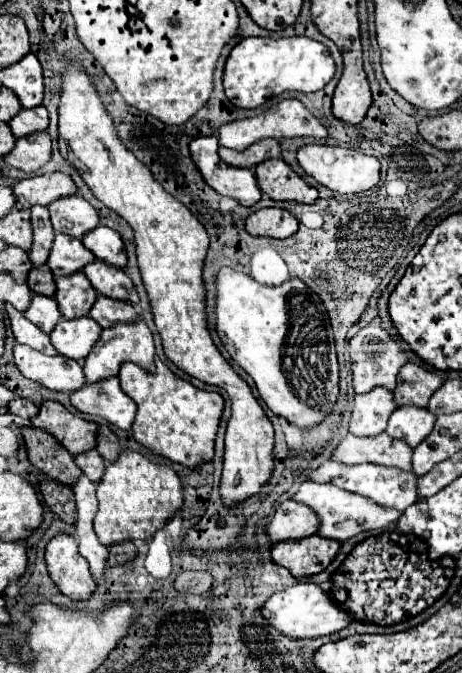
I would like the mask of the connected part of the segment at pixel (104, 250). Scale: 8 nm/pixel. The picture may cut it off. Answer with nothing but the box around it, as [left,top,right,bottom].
[81,225,127,267]

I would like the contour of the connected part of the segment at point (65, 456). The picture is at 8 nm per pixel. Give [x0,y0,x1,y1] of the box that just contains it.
[21,427,81,485]

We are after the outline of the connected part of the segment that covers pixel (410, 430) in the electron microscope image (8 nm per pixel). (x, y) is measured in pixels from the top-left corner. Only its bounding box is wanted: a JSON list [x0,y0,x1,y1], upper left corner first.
[385,405,435,447]

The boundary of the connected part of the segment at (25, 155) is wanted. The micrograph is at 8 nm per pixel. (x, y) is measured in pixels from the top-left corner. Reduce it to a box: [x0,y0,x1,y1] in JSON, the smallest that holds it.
[3,131,51,173]

